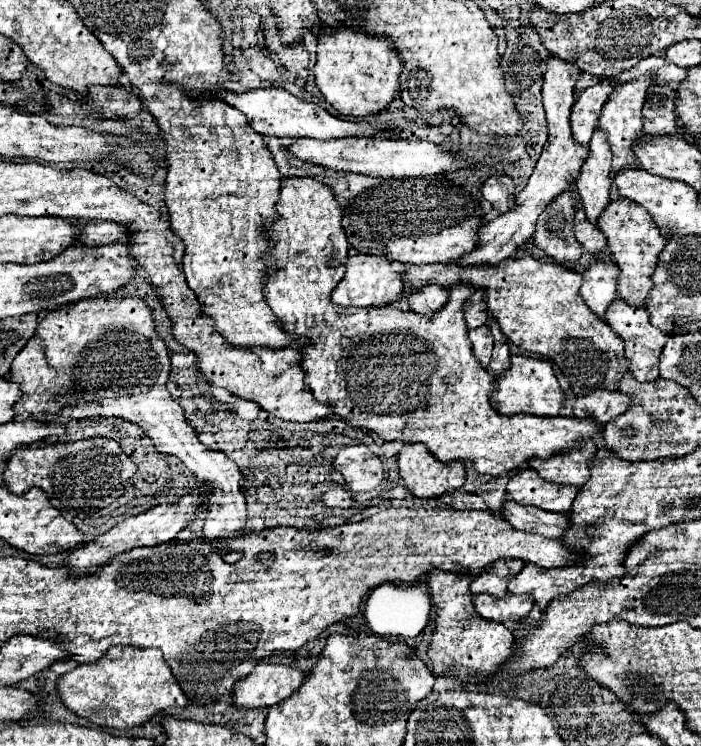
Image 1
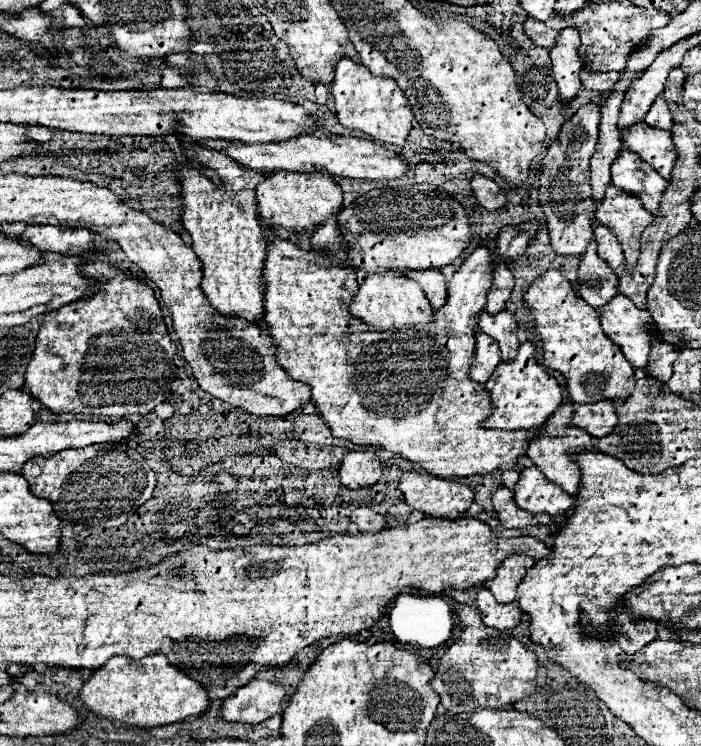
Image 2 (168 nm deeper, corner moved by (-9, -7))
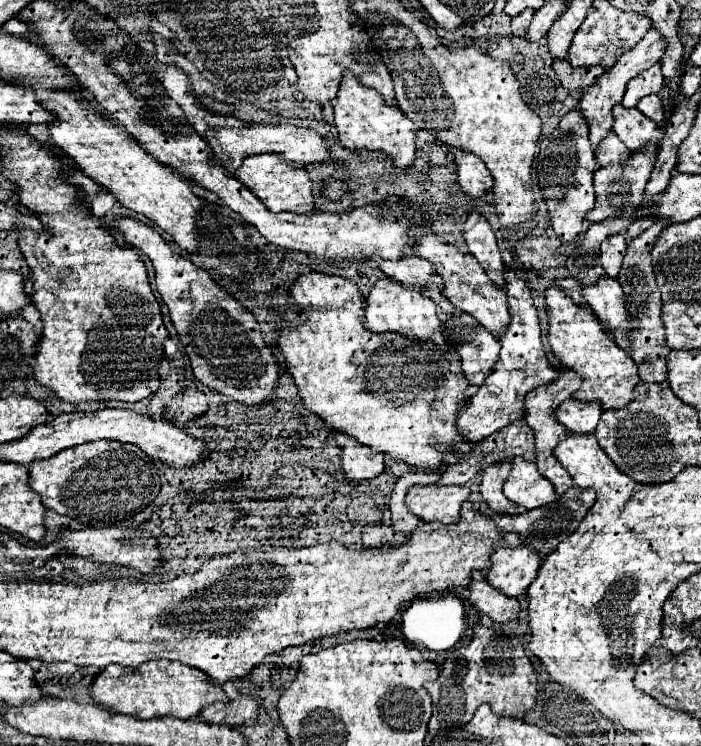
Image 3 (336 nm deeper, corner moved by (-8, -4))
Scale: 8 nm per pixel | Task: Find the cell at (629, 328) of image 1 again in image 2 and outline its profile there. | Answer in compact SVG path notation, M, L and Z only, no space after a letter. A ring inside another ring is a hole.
M618 294L606 308L600 312L602 330L606 336L618 344L626 356L626 360L642 372L648 372L648 354L652 348L652 330L654 320L652 316L634 306L632 300Z

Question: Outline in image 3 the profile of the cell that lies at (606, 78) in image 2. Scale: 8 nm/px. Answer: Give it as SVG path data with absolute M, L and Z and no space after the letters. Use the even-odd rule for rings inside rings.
M553 59L553 65L551 65L551 67L553 67L557 79L561 81L561 85L563 85L565 89L587 87L591 81L597 79L597 71L599 71L599 77L601 77L601 73L605 73L603 67L591 67L591 69L585 69L585 67L583 67L583 69L573 69L573 67L569 65L569 61L565 61L565 59ZM593 69L595 69L595 77L591 79Z

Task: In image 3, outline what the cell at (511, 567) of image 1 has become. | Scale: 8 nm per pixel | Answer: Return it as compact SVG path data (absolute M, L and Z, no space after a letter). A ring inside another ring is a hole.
M521 545L515 549L497 549L491 563L487 581L509 597L519 597L537 577L541 557L537 551Z

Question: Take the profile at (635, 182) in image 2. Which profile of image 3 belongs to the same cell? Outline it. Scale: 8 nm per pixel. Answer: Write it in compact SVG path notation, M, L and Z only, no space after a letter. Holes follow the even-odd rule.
M609 133L609 137L605 141L601 141L601 145L597 145L597 149L595 149L595 159L601 167L611 165L611 163L621 163L629 155L631 155L629 149L625 149L625 145L613 133Z

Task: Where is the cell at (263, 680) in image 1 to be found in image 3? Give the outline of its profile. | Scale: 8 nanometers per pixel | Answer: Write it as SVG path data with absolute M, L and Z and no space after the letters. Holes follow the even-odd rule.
M239 695L233 701L227 703L213 703L205 707L199 717L207 723L223 723L229 727L239 727L239 725L253 725L257 721L259 713L259 701L251 695Z

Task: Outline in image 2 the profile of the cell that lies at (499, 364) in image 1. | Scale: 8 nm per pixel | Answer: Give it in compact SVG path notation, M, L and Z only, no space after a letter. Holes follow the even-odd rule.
M482 310L478 326L484 334L492 336L500 344L502 360L510 360L516 356L516 352L520 348L520 338L518 338L518 324L516 324L516 318L512 312L502 310L496 316L490 316Z

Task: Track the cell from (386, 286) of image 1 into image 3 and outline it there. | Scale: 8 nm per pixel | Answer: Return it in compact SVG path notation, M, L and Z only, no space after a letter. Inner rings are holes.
M381 279L377 285L371 289L367 297L367 307L365 307L365 327L373 333L385 333L393 331L399 333L401 337L413 339L413 341L433 341L439 349L445 349L447 343L441 335L441 321L435 315L435 303L427 297L423 297L415 289L405 289L401 283L391 281L391 279Z

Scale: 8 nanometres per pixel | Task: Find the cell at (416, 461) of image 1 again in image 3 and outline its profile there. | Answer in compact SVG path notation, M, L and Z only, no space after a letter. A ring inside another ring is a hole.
M417 485L411 487L405 503L409 511L419 517L425 523L457 523L459 521L459 509L461 503L469 497L469 489L449 485L449 487L439 487L439 485Z

